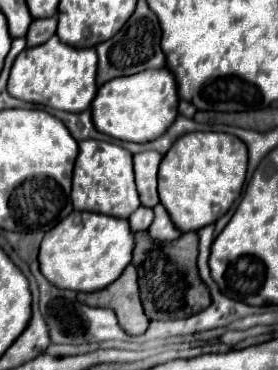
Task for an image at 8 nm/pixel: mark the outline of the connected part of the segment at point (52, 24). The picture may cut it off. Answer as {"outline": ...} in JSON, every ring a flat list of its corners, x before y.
{"outline":[[57,16,33,20,33,24,29,26,29,32,27,32,27,48,47,42,55,34,55,28,57,28]]}

